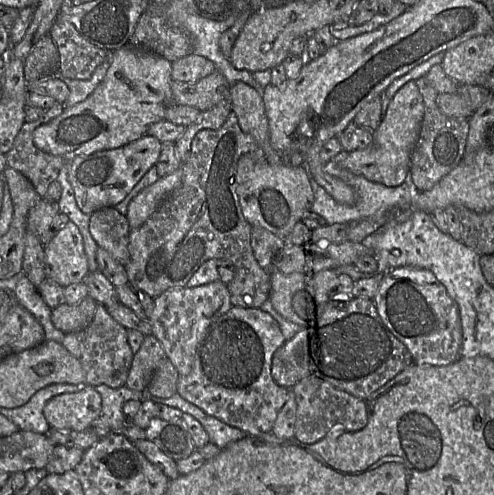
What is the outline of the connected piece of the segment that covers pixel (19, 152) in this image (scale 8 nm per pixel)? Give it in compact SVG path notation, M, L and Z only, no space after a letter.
M57 103L45 110L38 120L25 122L12 148L5 154L7 166L28 178L41 198L45 196L49 185L57 180L66 160L38 149L33 142L33 131L61 115L64 108L64 104Z

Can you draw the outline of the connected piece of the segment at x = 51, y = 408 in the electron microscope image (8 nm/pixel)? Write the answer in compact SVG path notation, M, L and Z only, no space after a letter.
M86 385L78 392L53 397L44 407L44 416L50 427L61 431L84 431L102 414L102 397L95 387Z

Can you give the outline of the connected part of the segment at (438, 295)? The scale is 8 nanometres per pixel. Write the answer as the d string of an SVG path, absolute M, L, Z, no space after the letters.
M396 267L385 274L372 300L383 323L411 353L413 364L444 367L460 359L462 328L458 306L431 271Z

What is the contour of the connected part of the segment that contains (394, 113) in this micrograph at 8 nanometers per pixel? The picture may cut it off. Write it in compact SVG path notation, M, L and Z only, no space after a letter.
M411 80L403 85L392 97L387 111L379 125L374 130L373 143L368 147L349 152L342 160L342 166L350 172L361 175L372 182L381 183L388 187L396 187L410 179L410 159L420 134L424 117L424 102L416 81Z

